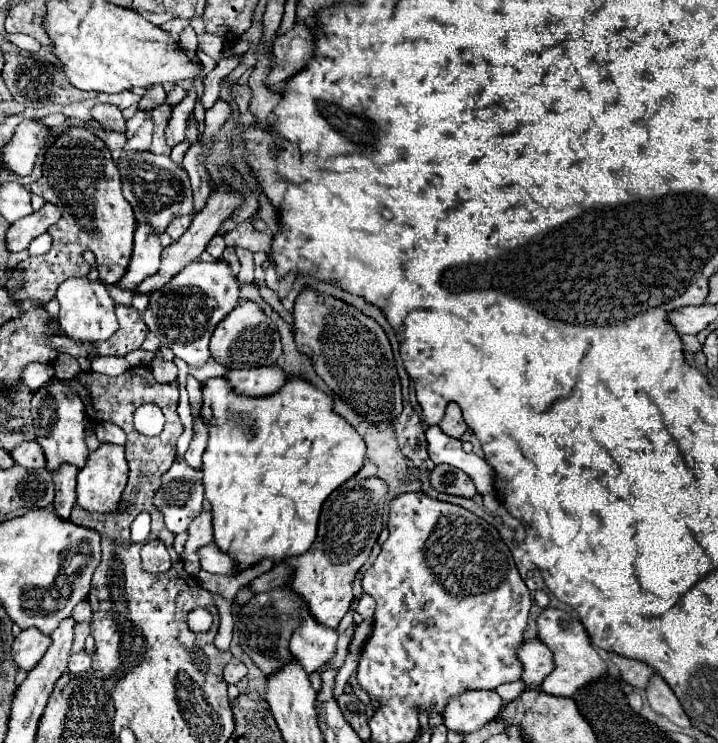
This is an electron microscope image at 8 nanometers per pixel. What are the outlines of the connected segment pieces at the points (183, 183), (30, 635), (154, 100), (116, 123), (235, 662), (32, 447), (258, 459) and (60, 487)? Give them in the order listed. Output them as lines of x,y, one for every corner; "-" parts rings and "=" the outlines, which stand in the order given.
133,153
127,159
117,163
121,181
123,181
123,195
131,203
137,225
151,225
155,235
163,235
167,225
181,215
189,215
193,209
193,193
189,175
183,167
175,165
169,157
155,155
155,153
=
35,627
25,629
13,641
13,647
11,647
13,661
17,663
19,669
31,671
41,661
49,645
51,645
51,639
47,635
39,633
=
163,85
147,87
147,89
145,89
145,95
143,95
141,101
139,101
139,109
141,109
141,111
149,111
149,109
155,109
155,107
163,105
165,95
167,95
167,93
165,93
=
95,105
93,107
93,119
101,123
103,131
115,131
115,133
127,131
121,111
113,105
=
231,659
229,663
227,663
227,667
223,669
223,679
227,681
227,683
239,683
243,677
247,675
247,667
239,661
239,659
=
27,441
27,443
19,445
17,449
11,451
11,457
17,465
27,467
27,469
45,467
45,455
43,455
43,449
39,447
37,441
=
211,377
205,379
201,383
203,389
203,409
201,409
201,417
203,421
207,421
207,429
209,429
209,441
207,441
207,449
203,453
203,487
205,487
205,499
211,503
211,515
213,515
213,543
231,555
231,559
235,559
235,569
237,573
251,569
255,565
259,565
263,559
271,559
273,563
279,563
287,557
295,557
305,553
317,535
317,523
319,523
319,515
321,515
321,505
325,503
325,499
331,495
331,491
335,491
337,487
341,487
347,479
351,479
365,463
365,441
363,437
355,431
353,425
349,425
343,417
339,417
337,413
333,413
333,399
323,393
321,389
317,389
315,385
311,385
305,379
289,379
285,383
285,387
269,397
259,397
259,399
251,399
245,395
235,395
229,387
229,383
223,377
=
61,465
53,473
55,481
55,499
53,499
53,509
59,519
69,519
71,507
75,505
75,479
77,479
77,469
71,465

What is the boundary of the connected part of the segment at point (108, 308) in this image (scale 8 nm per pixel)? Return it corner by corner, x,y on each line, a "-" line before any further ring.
87,277
67,279
57,289
57,299
61,305
59,311
59,325
65,337
79,341
79,343
95,343
99,339
109,339
117,331
117,317
115,317
115,301
107,293
101,281
89,281

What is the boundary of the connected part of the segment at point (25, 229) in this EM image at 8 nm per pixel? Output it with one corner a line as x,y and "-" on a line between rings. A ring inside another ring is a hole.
45,203
43,209
39,209
37,213
31,213
19,221
15,221
9,229
7,229
7,251
11,253
17,253
17,251
23,251
29,247
29,243
45,233
53,223
59,221
59,207
51,205
51,203

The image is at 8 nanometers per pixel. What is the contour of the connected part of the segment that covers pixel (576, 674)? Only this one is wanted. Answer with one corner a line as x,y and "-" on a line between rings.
553,607
543,609
537,619
537,635
555,655
555,669
541,685
545,693
555,697
573,697
577,689
581,689
587,683
599,681
607,673
607,665
589,643
589,635
585,627
581,625
579,619
575,619
567,611
553,609

